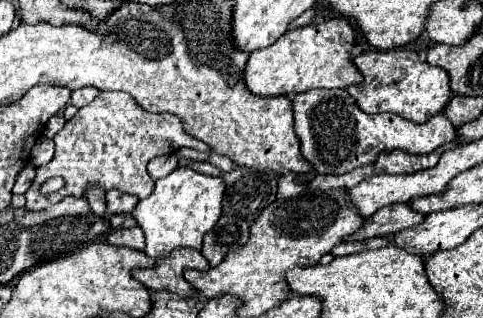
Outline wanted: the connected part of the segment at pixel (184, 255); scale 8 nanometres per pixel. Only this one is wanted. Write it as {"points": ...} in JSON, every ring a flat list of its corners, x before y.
{"points":[[181,247,163,257,151,269,133,269,133,277,149,291,171,291,181,297,193,297,193,287,183,279,183,269,207,271,209,263,197,249]]}

